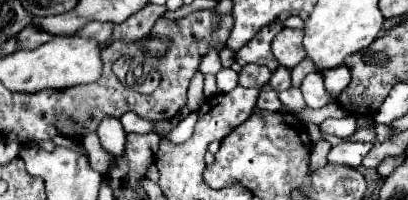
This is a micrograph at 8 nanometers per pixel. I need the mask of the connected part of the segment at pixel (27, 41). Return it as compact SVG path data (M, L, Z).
M27 25L19 35L17 35L17 47L19 49L35 49L39 45L43 45L49 39L47 33L37 31L33 25Z

